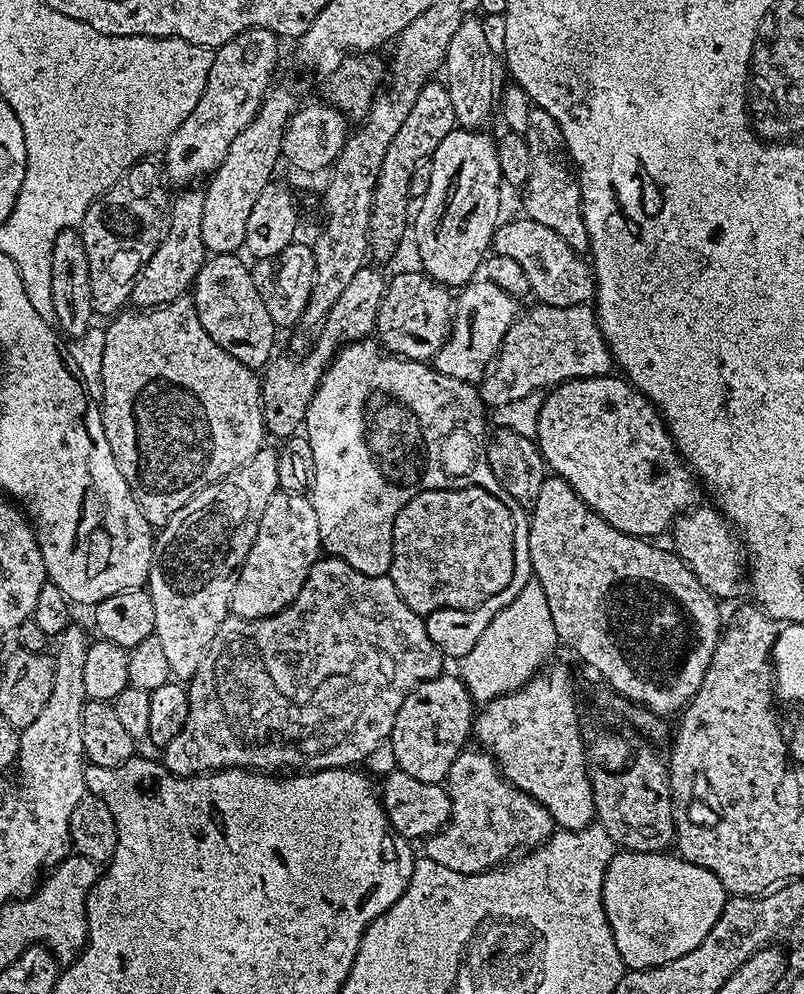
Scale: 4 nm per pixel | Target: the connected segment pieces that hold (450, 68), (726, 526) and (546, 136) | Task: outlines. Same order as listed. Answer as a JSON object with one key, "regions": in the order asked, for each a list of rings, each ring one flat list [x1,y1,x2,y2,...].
{"regions":[[[469,18,458,26,454,38,450,38,448,53,442,68,448,71,446,87,450,94,450,102,454,105,454,118,457,125,469,130,480,130,492,116,492,103,498,100,498,85,496,86,497,53,492,52,486,40,484,21,480,18]],[[693,507,680,513,672,521,670,537,672,536,671,551,688,567,702,582,702,586,717,601,732,600,740,591,746,588,746,560,742,555,742,544,733,527,724,519,715,507]],[[536,108,532,113,531,124,523,134,529,144,530,174,522,187,524,193,524,212,527,219,542,222,570,246,570,250,584,254,589,251,586,222,582,214,582,198,580,197,580,181,577,173,570,167,570,157,565,151,562,130,546,110]]]}

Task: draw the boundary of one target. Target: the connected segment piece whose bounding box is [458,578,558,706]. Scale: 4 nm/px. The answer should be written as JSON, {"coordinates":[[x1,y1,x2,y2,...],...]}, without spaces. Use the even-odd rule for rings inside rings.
{"coordinates":[[533,578,528,580,526,586,522,586,520,593,513,596,512,601,496,615,494,622,490,622,490,626,482,630,470,654,459,657,458,675,463,680,468,693,472,695,473,701,483,706,494,698,505,696,508,692,516,692,524,687,537,672,541,671,543,664,540,663,551,654,552,647,557,647,557,644,554,618,550,618,550,602,546,602,546,590,542,590,542,586]]}

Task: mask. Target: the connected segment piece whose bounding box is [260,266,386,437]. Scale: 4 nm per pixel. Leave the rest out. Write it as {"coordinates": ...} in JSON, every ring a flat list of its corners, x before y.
{"coordinates":[[371,266,360,268,350,281,350,286,342,290,342,298,334,302,334,306,319,325,320,333,317,334,312,349,305,356,277,355,263,369,260,380,260,409,264,415,264,431,269,437,292,436,296,431,301,431,304,416,308,413,310,402,332,357,345,344,373,335,385,287,386,276,375,272]]}

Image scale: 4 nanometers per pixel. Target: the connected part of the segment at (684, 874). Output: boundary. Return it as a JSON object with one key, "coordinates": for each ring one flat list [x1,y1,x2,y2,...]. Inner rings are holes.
{"coordinates":[[620,850,613,855,604,872,604,913,614,934,618,954,622,954,625,965,632,970,653,968,674,958,682,958,682,954,690,954,690,950,694,950,694,946,698,946,702,938,710,934,723,909,720,879,710,874,710,870,691,864,689,860,682,860,679,855,669,854,667,851]]}

